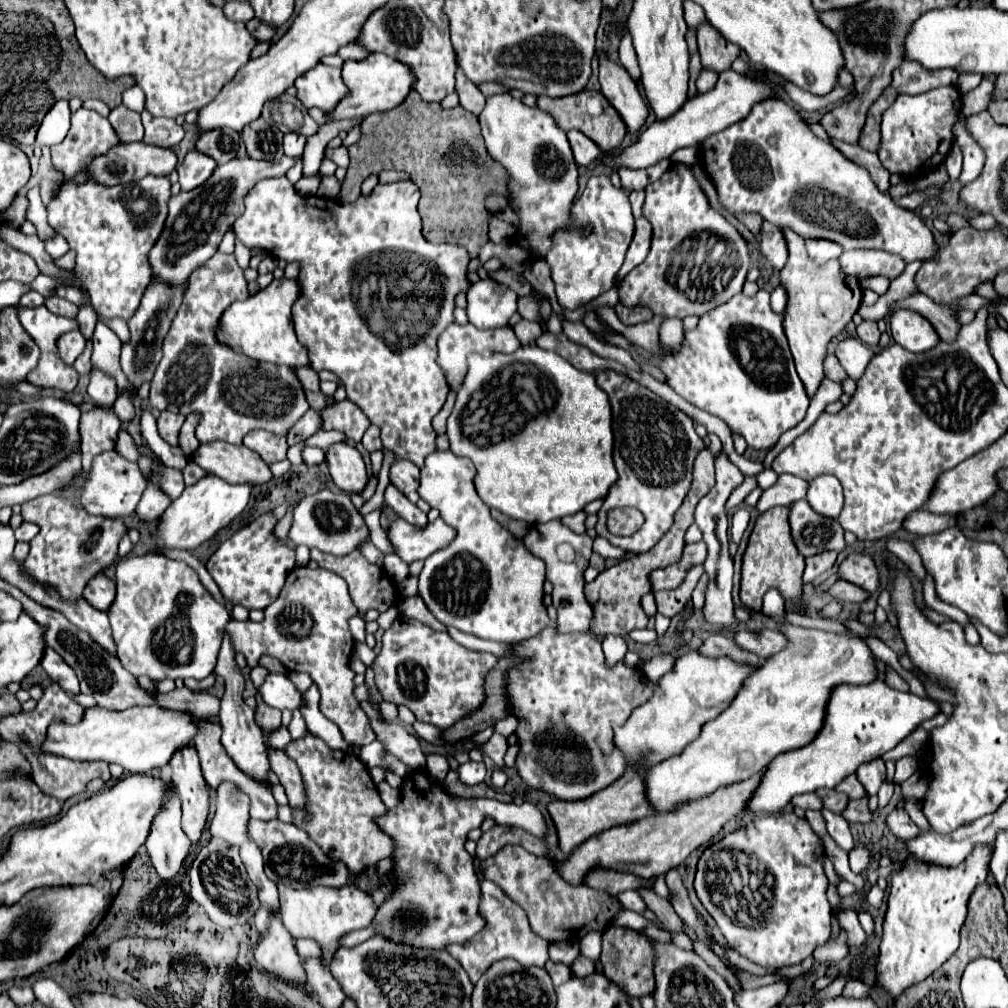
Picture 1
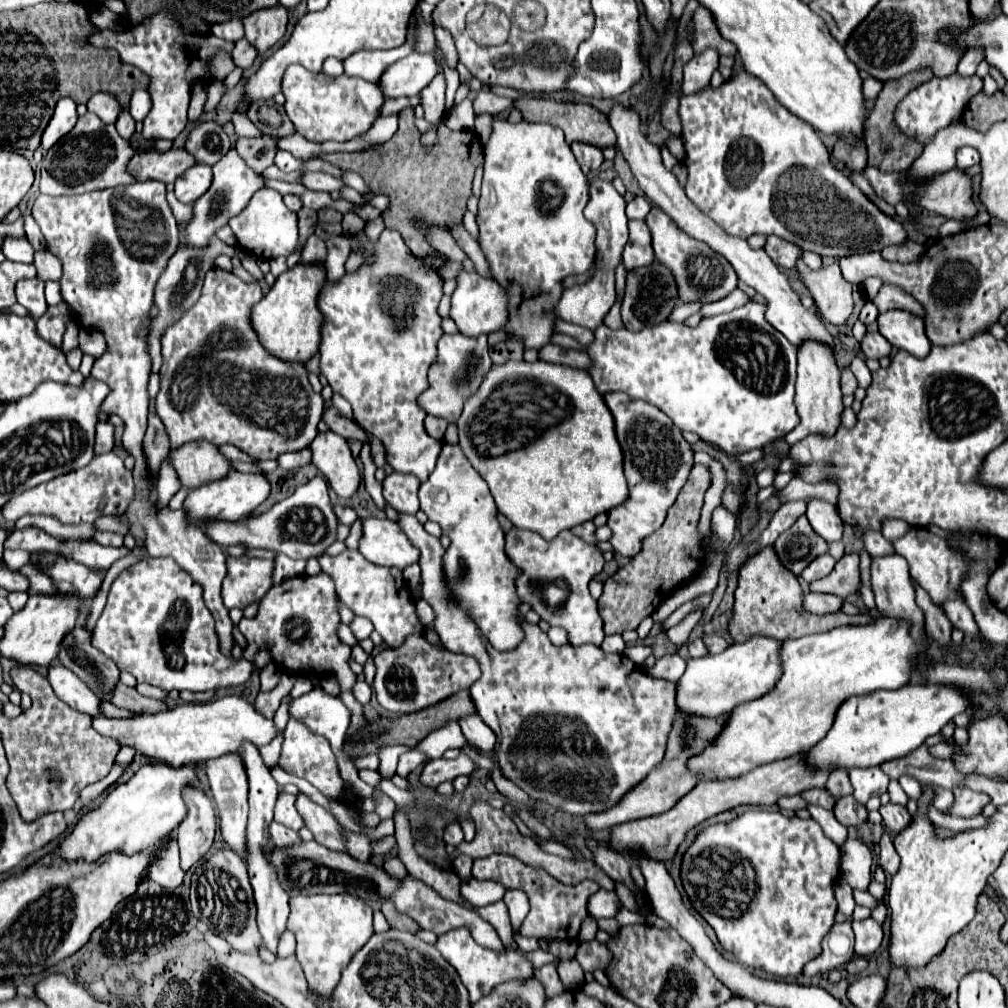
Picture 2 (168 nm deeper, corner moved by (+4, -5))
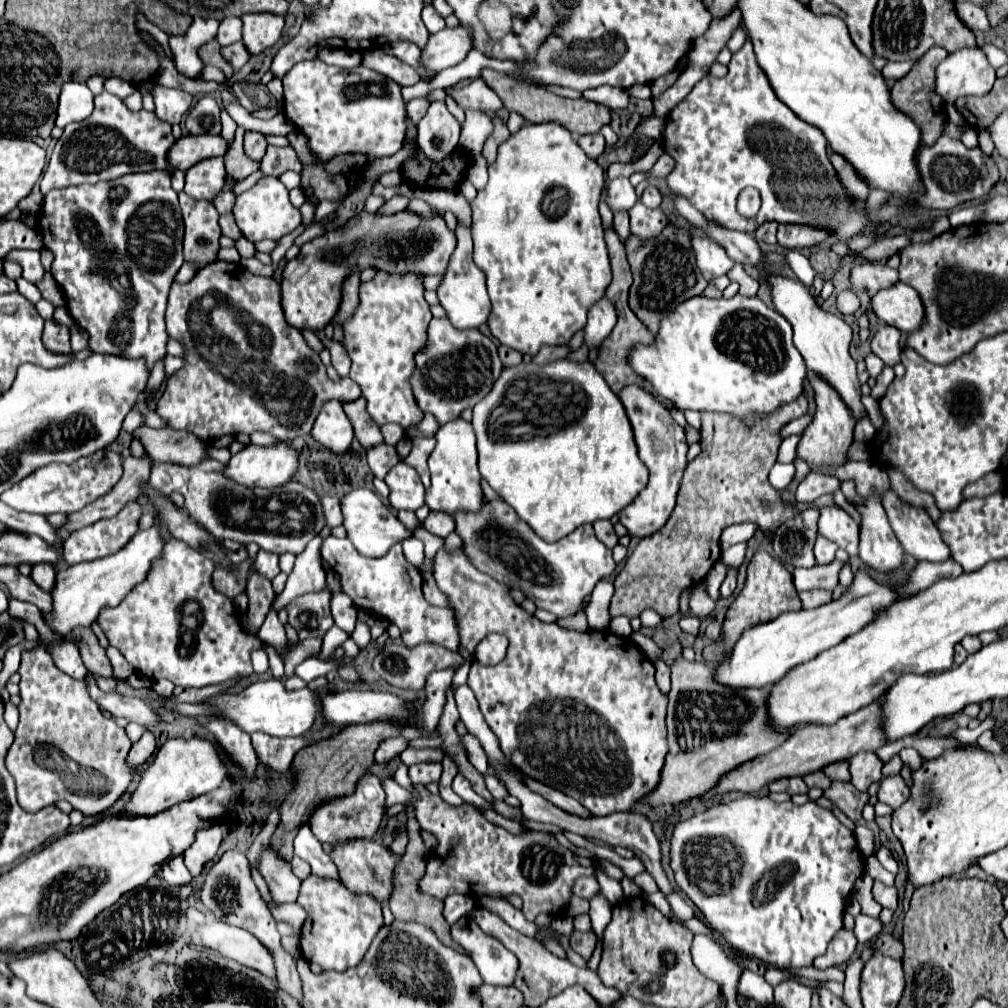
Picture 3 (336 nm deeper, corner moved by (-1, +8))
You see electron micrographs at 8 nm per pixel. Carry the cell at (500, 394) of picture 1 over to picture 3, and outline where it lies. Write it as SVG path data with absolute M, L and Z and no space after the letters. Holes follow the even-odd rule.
M554 360L550 364L538 366L534 362L520 362L518 366L508 366L502 370L500 378L494 382L494 388L474 406L474 416L472 416L472 426L476 432L478 440L478 466L482 478L502 496L506 504L510 504L522 520L526 520L534 532L538 532L540 538L546 542L556 542L570 534L574 528L578 528L584 522L594 522L600 518L612 518L620 508L628 506L642 488L646 488L648 482L648 470L640 462L636 454L636 444L634 444L634 434L632 426L628 422L628 416L624 412L624 406L620 398L608 388L606 380L596 372L594 364L590 362L572 362L572 360Z

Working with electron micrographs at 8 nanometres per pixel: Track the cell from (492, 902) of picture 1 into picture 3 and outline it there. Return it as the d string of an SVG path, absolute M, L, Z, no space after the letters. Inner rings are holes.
M462 916L452 924L452 940L464 948L464 952L476 964L484 984L512 986L518 972L518 958L506 950L498 940L484 934L470 916Z

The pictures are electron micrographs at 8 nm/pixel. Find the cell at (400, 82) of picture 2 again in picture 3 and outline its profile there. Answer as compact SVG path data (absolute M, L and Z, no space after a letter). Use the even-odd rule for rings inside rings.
M462 26L450 30L444 28L436 34L430 34L426 46L422 48L420 62L430 72L442 72L454 64L458 64L472 50L470 32Z

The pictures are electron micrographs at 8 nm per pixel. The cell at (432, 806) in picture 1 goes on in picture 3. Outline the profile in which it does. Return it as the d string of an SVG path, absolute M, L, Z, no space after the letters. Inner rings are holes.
M596 865L596 878L600 885L601 893L608 898L612 905L618 904L623 897L623 890L621 884L607 876L607 874L598 866Z

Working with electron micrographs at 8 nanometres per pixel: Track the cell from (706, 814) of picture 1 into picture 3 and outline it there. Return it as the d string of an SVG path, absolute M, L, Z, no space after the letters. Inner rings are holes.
M870 704L864 706L862 710L848 714L844 718L840 718L836 724L830 726L798 726L794 728L794 732L790 734L790 738L774 748L772 752L766 752L762 756L756 756L744 764L740 764L738 768L726 772L726 776L720 778L720 782L708 790L706 794L698 796L698 800L710 800L718 794L724 792L758 792L762 788L766 788L770 782L780 780L780 778L790 778L790 776L806 776L812 772L822 770L826 764L834 764L840 760L850 760L854 754L864 752L864 750L878 750L882 744L886 744L882 732L880 732L880 708L878 704Z

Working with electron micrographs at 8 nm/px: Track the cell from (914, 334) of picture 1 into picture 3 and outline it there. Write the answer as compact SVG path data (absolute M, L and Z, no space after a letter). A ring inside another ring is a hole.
M904 282L878 292L872 298L872 310L880 320L908 334L916 328L922 328L924 324L922 300L918 292L914 292L914 288Z

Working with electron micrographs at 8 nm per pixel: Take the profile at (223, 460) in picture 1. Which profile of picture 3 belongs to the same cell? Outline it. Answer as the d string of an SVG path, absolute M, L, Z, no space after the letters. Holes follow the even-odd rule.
M140 426L134 432L154 462L170 462L180 466L196 466L208 458L206 442L192 432L172 428L148 428Z

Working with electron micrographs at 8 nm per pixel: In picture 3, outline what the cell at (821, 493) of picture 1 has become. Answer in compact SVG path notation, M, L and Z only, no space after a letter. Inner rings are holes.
M824 506L820 508L818 518L820 536L838 544L838 548L846 550L850 556L858 556L858 526L842 508Z

